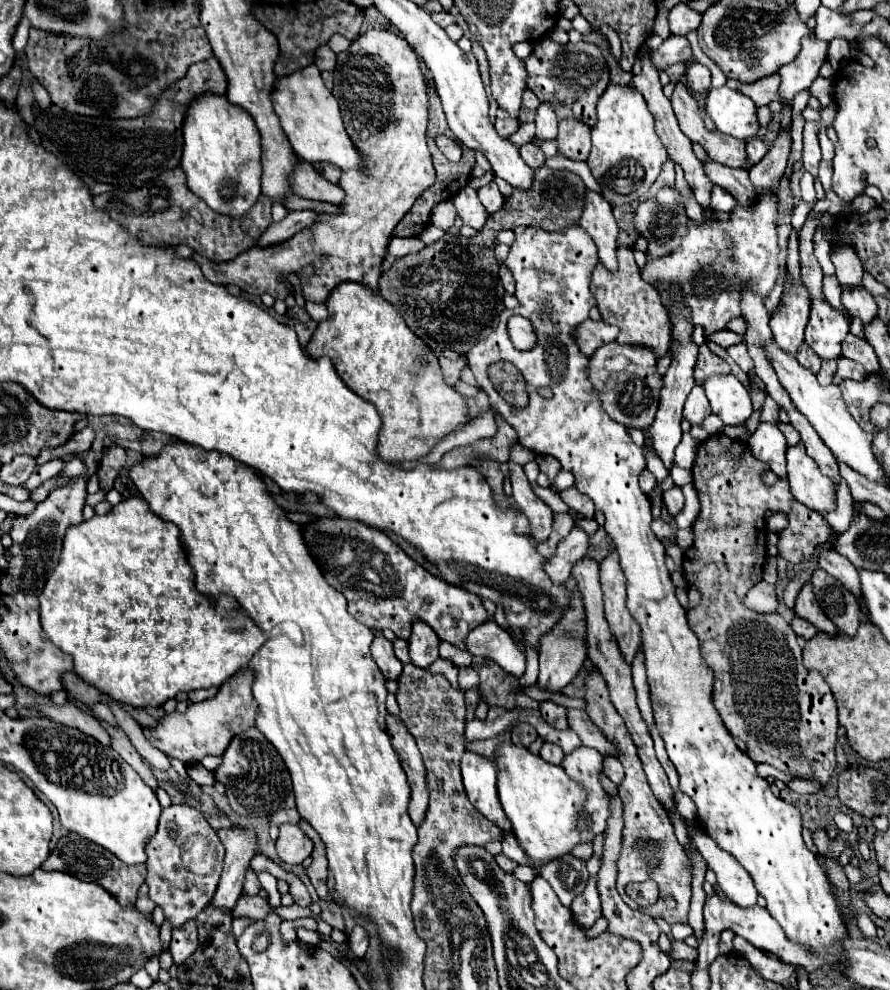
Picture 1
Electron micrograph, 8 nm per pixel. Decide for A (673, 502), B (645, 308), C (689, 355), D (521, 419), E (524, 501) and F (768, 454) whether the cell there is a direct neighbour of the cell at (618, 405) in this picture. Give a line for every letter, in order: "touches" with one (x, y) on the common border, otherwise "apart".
A: apart
B: touches (639, 345)
C: touches (659, 401)
D: touches (600, 399)
E: apart
F: apart

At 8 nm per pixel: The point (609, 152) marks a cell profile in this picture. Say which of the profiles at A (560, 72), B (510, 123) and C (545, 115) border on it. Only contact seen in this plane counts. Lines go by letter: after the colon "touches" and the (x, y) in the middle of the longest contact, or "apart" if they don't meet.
A: touches (596, 105)
B: apart
C: apart

